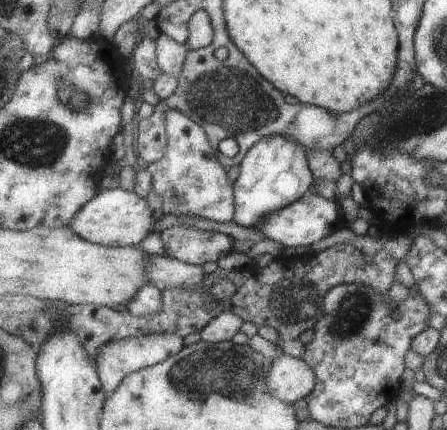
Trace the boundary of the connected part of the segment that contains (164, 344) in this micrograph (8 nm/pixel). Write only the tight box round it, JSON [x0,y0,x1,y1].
[97,333,186,396]

